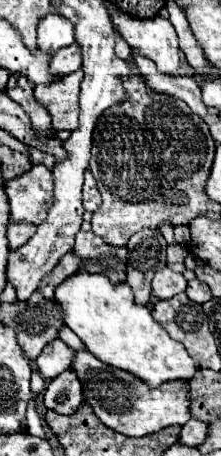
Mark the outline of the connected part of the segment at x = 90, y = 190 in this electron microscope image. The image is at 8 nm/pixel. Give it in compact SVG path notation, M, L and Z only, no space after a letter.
M85 171L85 185L83 185L83 205L87 211L97 211L101 205L101 195L97 191L95 179L91 175L91 171Z

